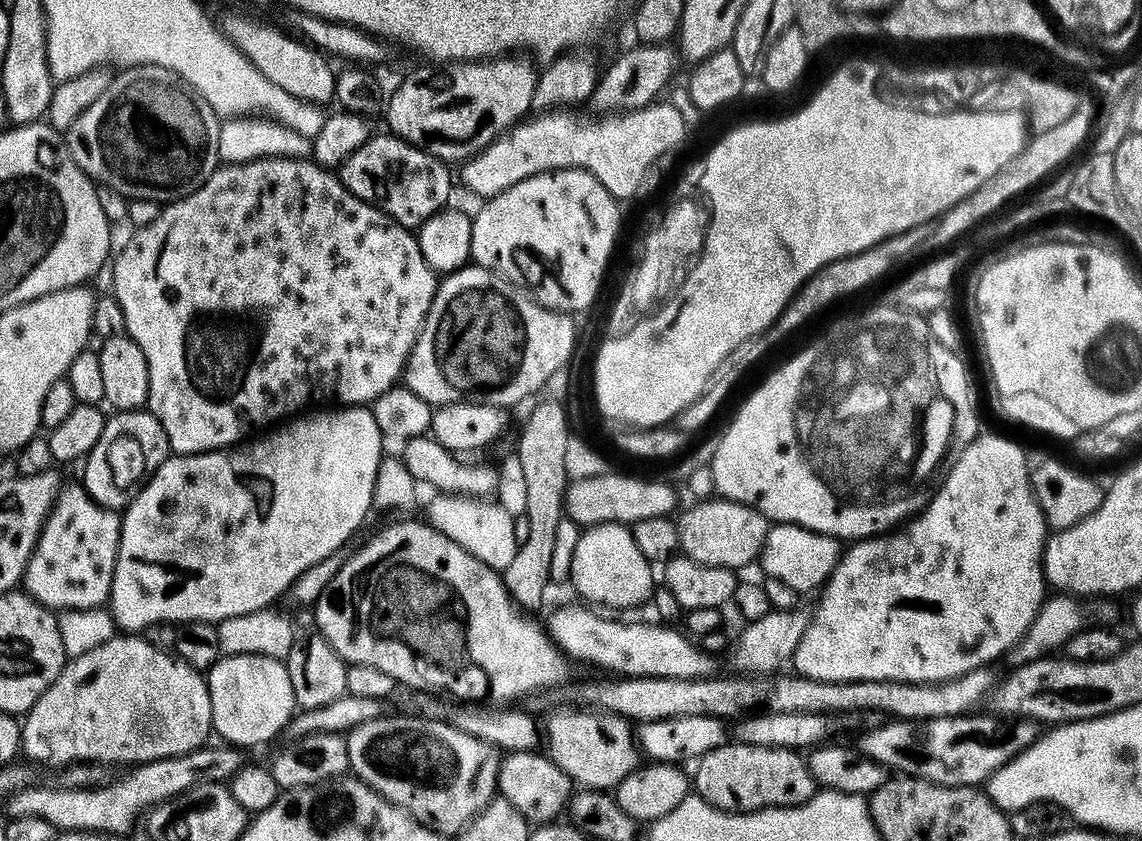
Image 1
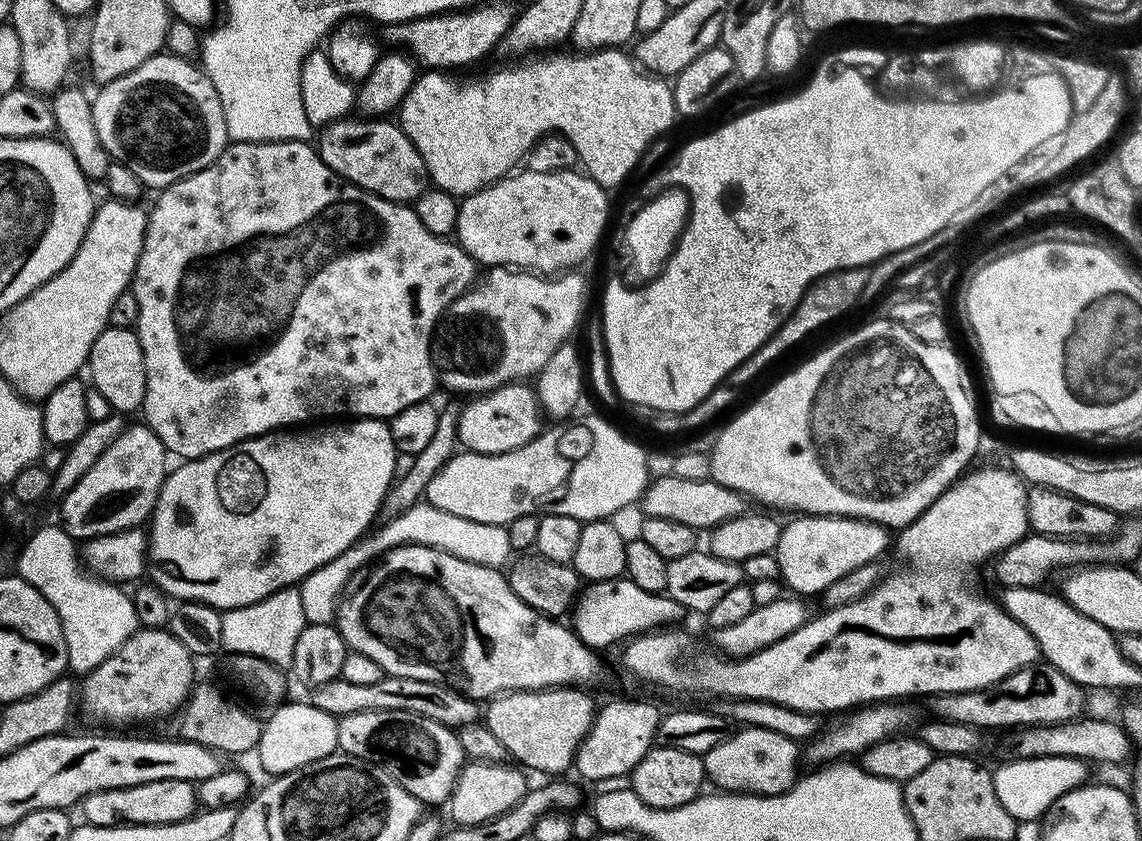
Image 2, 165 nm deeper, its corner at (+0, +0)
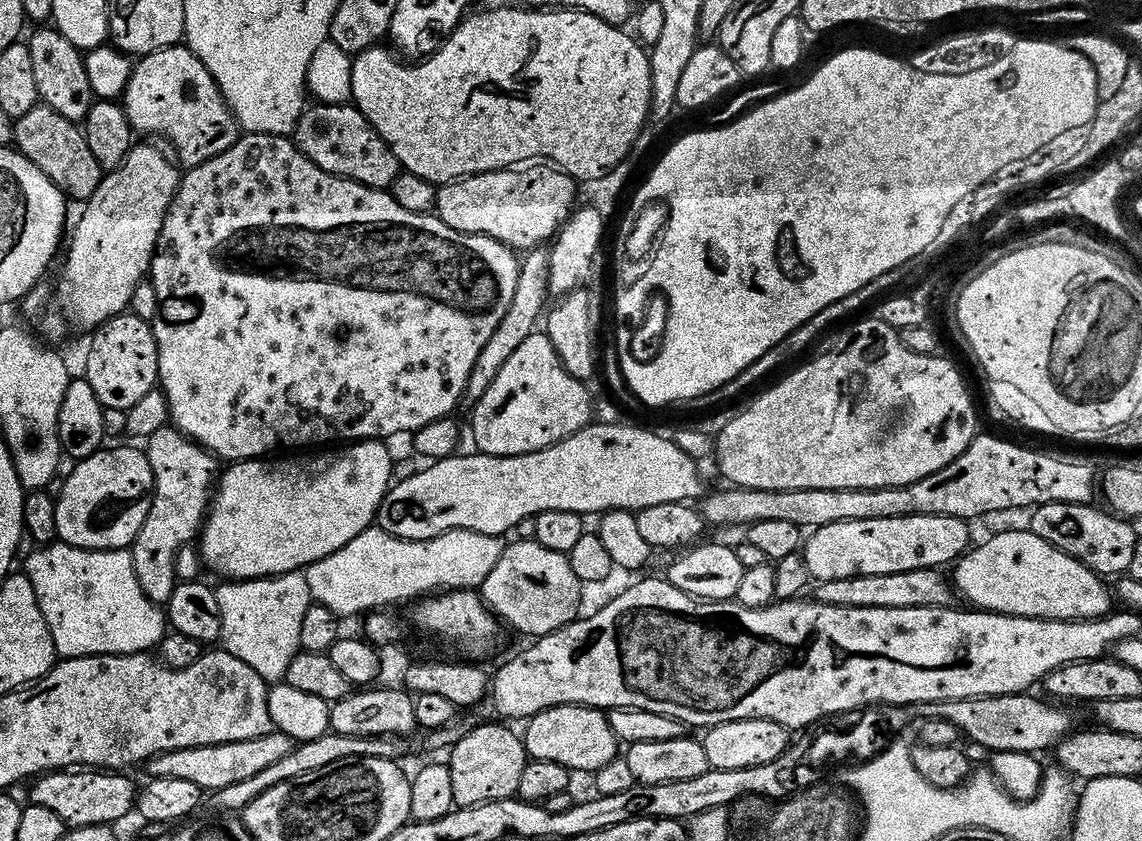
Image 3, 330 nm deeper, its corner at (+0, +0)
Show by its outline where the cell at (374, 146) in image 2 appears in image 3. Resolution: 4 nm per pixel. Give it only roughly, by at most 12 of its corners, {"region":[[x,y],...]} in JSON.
{"region":[[351,102],[309,103],[290,139],[314,166],[391,189],[394,150]]}

